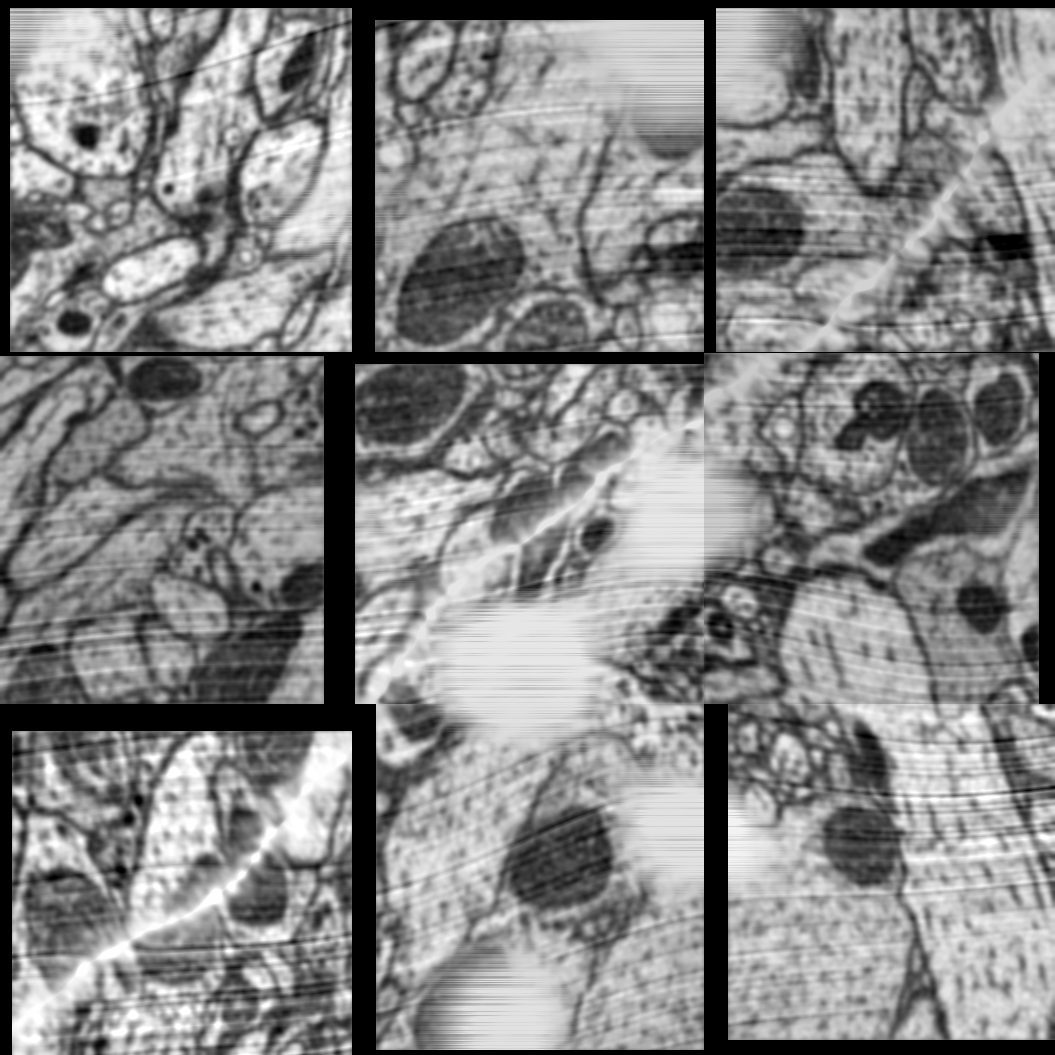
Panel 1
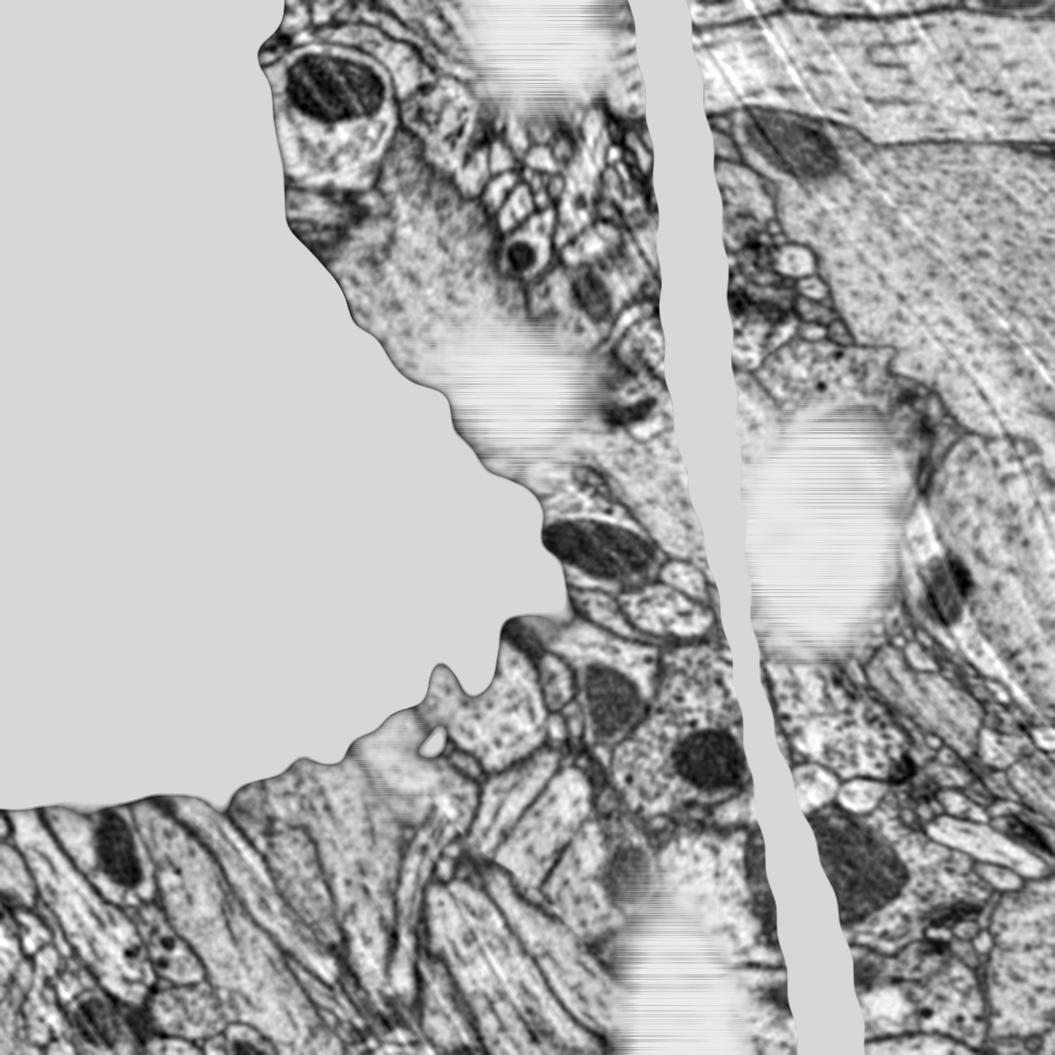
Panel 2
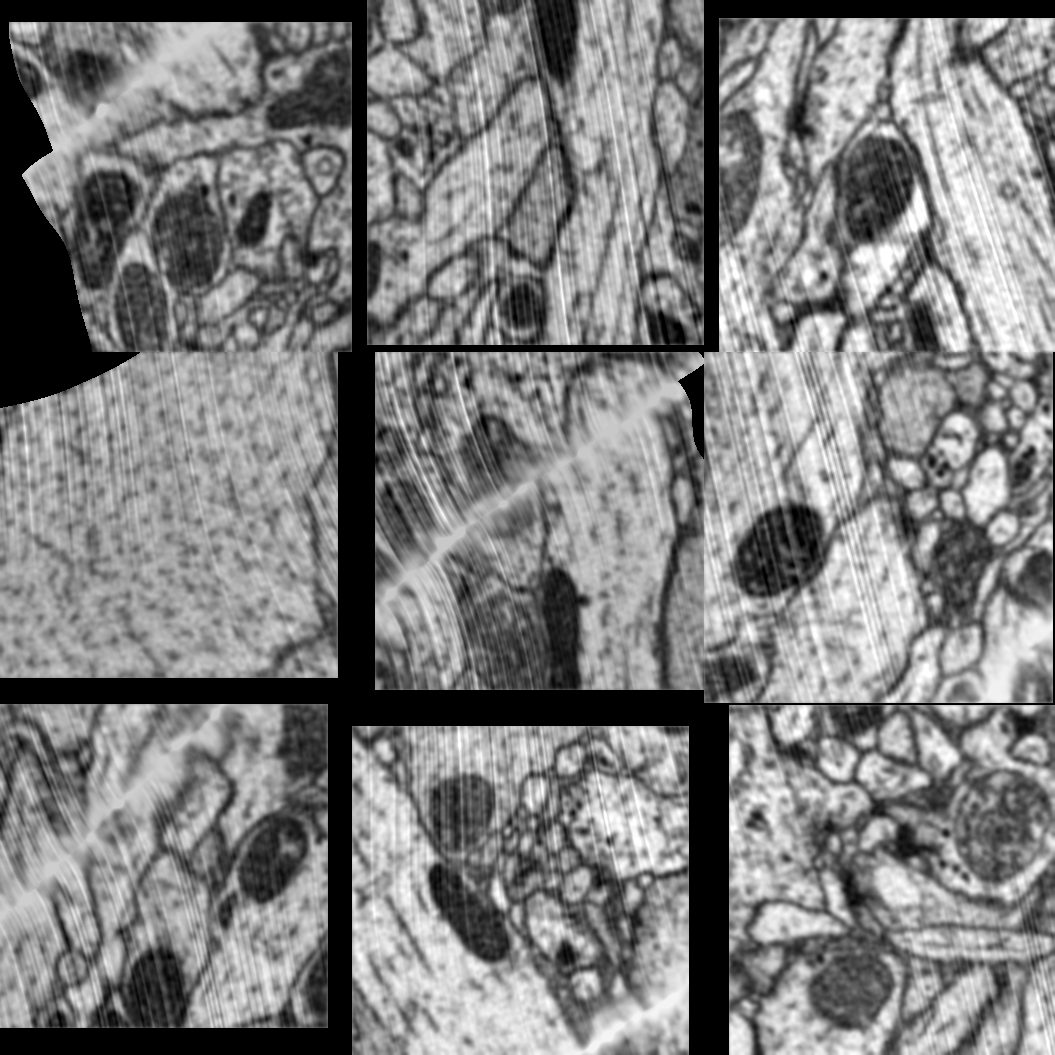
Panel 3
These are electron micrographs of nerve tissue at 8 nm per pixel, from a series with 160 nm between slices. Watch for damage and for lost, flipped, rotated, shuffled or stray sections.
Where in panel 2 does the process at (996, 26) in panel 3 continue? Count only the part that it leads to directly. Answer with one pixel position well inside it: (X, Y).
(92, 825)

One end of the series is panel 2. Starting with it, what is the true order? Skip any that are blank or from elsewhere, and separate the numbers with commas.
2, 1, 3

